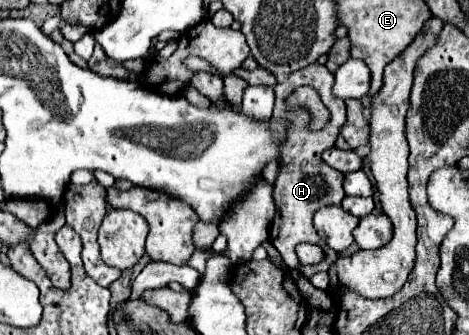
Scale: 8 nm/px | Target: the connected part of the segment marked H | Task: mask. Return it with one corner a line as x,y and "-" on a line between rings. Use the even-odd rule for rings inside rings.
312,63
310,67
304,67
304,69
298,69
294,71
292,75
288,75
288,79
280,81
274,85
274,95
276,95
276,103
278,107
284,107
284,99
300,85
310,85
314,87
324,105
328,107
330,111
330,123
322,129
322,131
308,131
308,113
306,111
296,111
294,117
290,119
282,119
288,123
286,127
286,139
280,143
280,153
278,153
278,177
274,181
274,199
276,199
276,217
272,221
272,227
270,227
270,239
272,239
272,245
280,251
284,263
290,267
290,269
296,269
300,271
302,277
310,279
312,275
320,273
320,271
328,271
334,261
340,257
340,253
336,253
334,249
322,245
322,239
318,237
314,225
312,225
312,217
314,213
320,209
320,207
326,207
326,205
340,205
340,201
344,199
344,189
342,189
342,183
344,183
344,173
340,171
334,171
328,163
322,161
322,151
334,147
334,141
340,133
340,127
344,125
346,121
346,105
342,99
334,97
332,95
332,83
334,83
334,75
320,63
-
298,243
316,243
324,249
326,253
326,259
318,265
302,265
296,257
296,251
294,247

